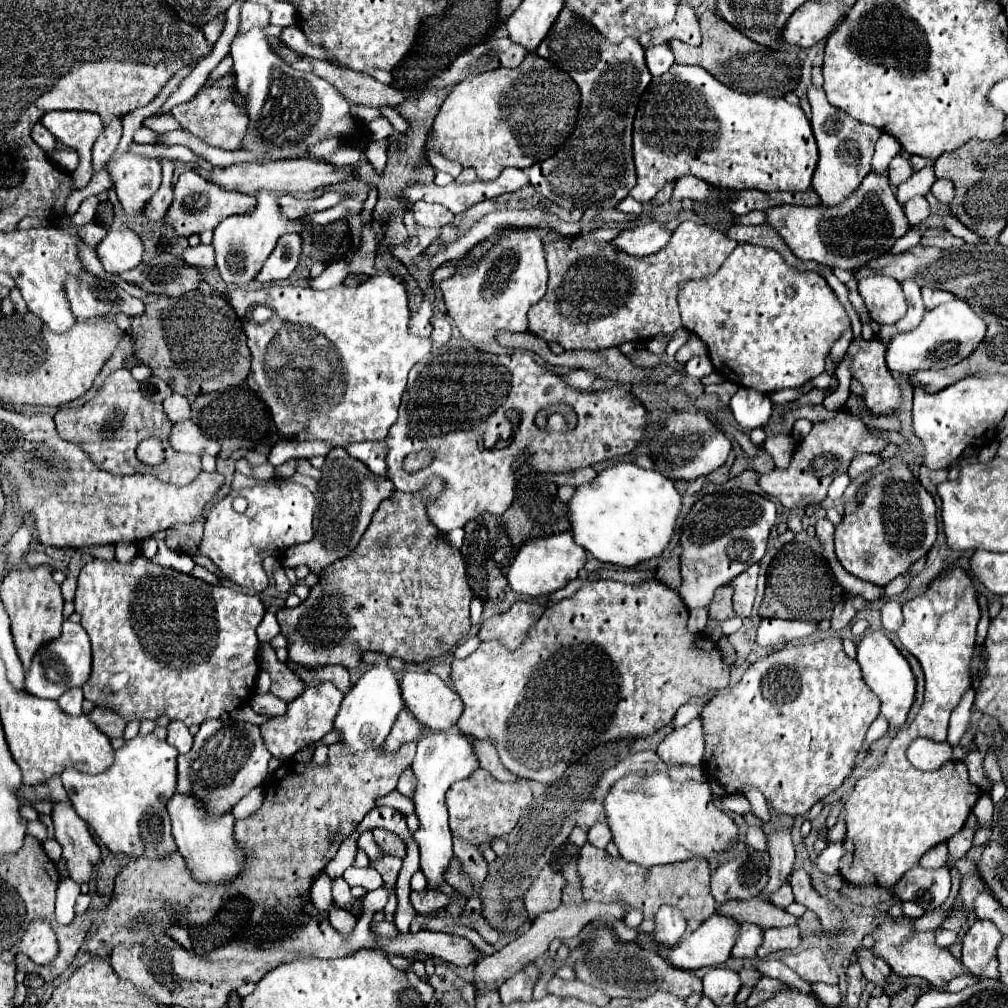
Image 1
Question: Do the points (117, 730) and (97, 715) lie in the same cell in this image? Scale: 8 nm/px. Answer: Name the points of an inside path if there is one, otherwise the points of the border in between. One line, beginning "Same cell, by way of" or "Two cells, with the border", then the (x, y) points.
Same cell, by way of (107, 728)

